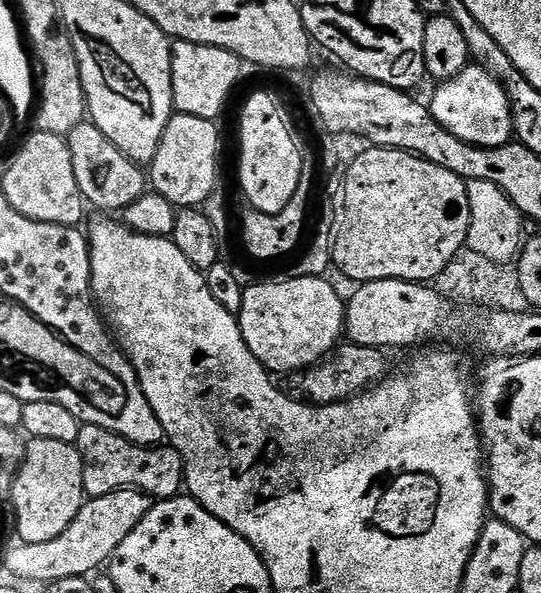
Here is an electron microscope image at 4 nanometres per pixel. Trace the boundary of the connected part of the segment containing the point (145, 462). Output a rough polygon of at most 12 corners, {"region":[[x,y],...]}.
{"region":[[79,426],[88,498],[140,489],[180,496],[185,462],[170,444],[138,445]]}

